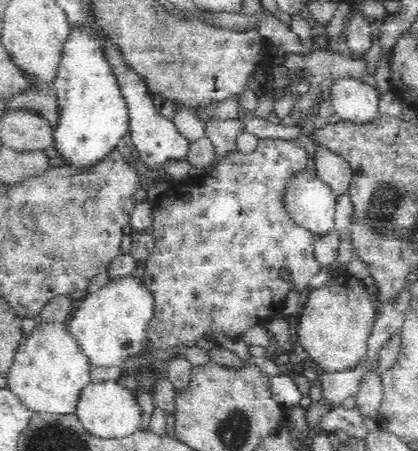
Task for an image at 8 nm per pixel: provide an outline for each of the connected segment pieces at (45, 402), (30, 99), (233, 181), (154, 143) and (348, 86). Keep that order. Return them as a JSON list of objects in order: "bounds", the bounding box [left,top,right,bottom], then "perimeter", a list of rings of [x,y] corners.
[{"bounds":[6,320,90,413],"perimeter":[[[69,320],[36,322],[28,336],[22,336],[13,352],[12,362],[6,372],[7,386],[24,399],[32,409],[47,413],[74,413],[80,389],[90,380],[90,359],[82,351],[78,337],[70,331]]]},{"bounds":[10,91,60,127],"perimeter":[[[50,91],[28,92],[10,100],[10,108],[32,109],[40,116],[50,121],[53,127],[58,126],[60,120],[60,105],[58,98]]]},{"bounds":[143,137,324,352],"perimeter":[[[258,137],[256,148],[252,152],[241,152],[236,147],[224,151],[215,161],[215,165],[206,174],[192,179],[191,177],[171,184],[154,200],[153,224],[151,230],[155,233],[155,245],[152,252],[145,258],[145,273],[143,274],[144,283],[150,285],[154,291],[155,310],[154,316],[148,325],[146,339],[151,342],[153,350],[164,349],[170,346],[179,348],[182,352],[185,348],[194,346],[196,340],[203,337],[210,329],[222,329],[230,335],[239,335],[247,326],[264,325],[266,321],[281,313],[286,304],[286,296],[290,292],[302,292],[309,288],[308,282],[314,278],[324,266],[316,260],[313,244],[315,234],[310,230],[302,229],[294,224],[294,221],[283,209],[282,191],[283,184],[287,181],[290,173],[300,167],[306,167],[306,151],[302,143],[296,140],[284,140],[280,137]]]},{"bounds":[104,42,190,170],"perimeter":[[[107,42],[104,47],[108,51],[110,63],[114,66],[114,73],[116,73],[117,82],[125,101],[129,116],[128,130],[139,159],[144,162],[144,166],[148,170],[164,170],[164,166],[170,160],[176,160],[179,164],[183,164],[187,158],[190,142],[178,132],[173,120],[167,119],[156,111],[154,98],[147,88],[145,79],[126,62],[119,47],[112,44],[107,46]]]},{"bounds":[326,77,380,123],"perimeter":[[[348,77],[336,80],[326,95],[334,113],[356,123],[371,121],[379,115],[380,92],[368,82]]]}]

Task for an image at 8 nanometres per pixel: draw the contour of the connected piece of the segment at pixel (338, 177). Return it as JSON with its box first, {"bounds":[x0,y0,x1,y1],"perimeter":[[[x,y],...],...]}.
{"bounds":[314,142,353,194],"perimeter":[[[314,142],[314,168],[320,180],[330,184],[336,194],[349,190],[353,172],[348,161],[328,145]]]}

